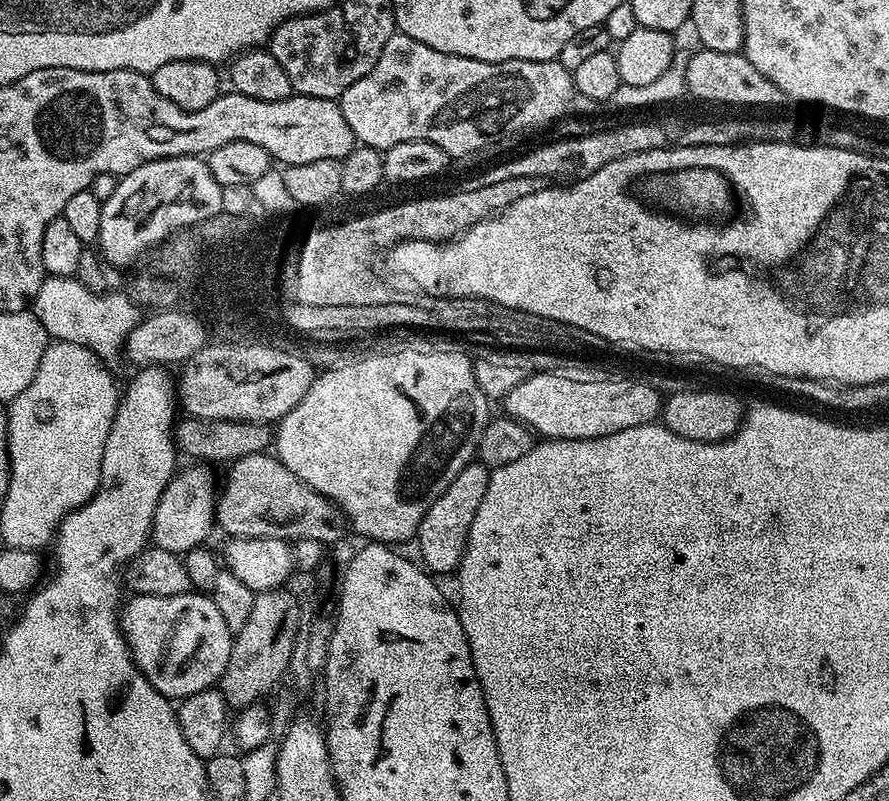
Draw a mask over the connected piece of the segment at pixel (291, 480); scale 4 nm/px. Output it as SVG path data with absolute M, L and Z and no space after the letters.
M255 452L231 461L226 471L228 477L222 480L216 500L215 523L229 537L278 538L289 542L314 539L329 546L346 528L344 513L338 505L306 486L298 474L290 474L275 455Z

